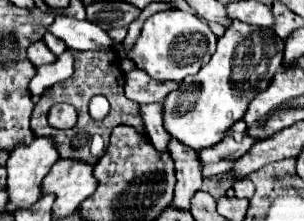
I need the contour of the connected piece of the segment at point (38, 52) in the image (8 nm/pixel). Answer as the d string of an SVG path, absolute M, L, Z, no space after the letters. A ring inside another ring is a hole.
M44 41L30 43L30 47L28 47L28 59L30 59L32 65L36 65L36 67L40 67L40 65L44 65L44 63L56 61L56 57L50 53L50 49L44 45Z

